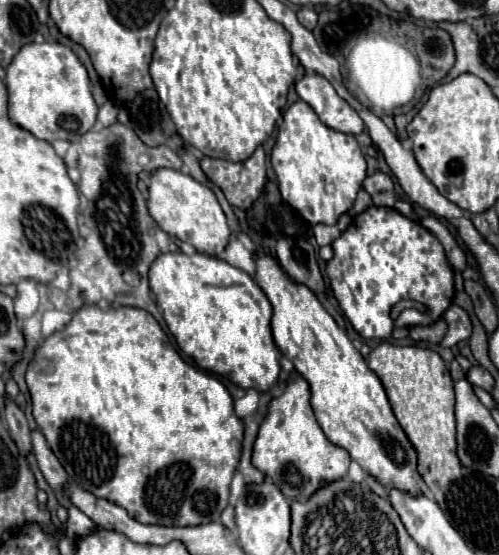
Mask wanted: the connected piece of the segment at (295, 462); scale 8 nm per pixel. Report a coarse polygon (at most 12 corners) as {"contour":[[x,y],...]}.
{"contour":[[297,376],[271,402],[253,466],[287,500],[345,478]]}

